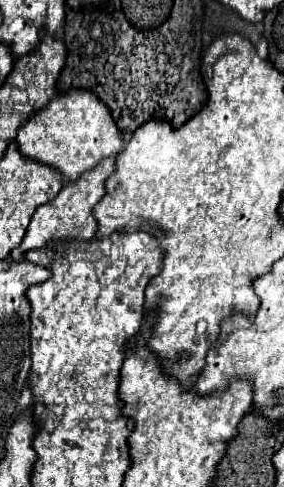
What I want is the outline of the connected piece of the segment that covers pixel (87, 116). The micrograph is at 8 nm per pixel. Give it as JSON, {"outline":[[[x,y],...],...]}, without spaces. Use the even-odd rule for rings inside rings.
{"outline":[[[66,91],[54,95],[44,109],[34,113],[30,121],[18,129],[16,143],[20,153],[56,167],[66,181],[78,179],[84,171],[98,165],[100,159],[116,155],[124,147],[110,109],[96,95],[90,95],[90,91]]]}

